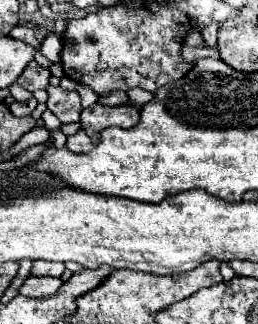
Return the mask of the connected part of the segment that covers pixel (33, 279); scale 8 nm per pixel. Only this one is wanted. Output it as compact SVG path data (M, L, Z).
M28 276L24 280L24 284L20 286L18 294L22 296L30 296L30 298L42 298L42 296L50 296L54 292L58 292L58 288L62 286L60 278L38 278L38 276Z

